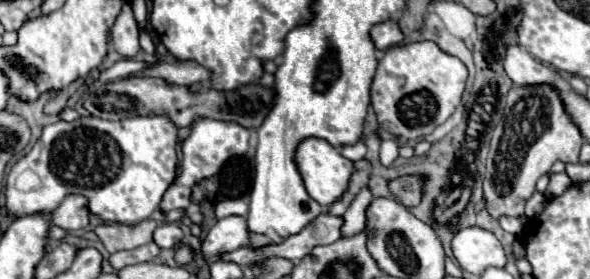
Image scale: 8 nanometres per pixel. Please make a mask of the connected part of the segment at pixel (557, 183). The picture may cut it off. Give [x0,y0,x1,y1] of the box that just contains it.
[545,172,571,198]

